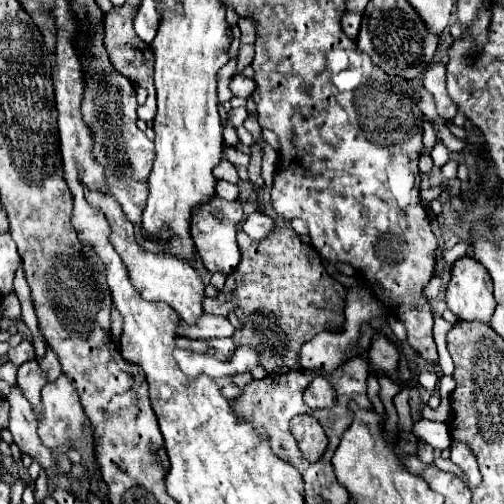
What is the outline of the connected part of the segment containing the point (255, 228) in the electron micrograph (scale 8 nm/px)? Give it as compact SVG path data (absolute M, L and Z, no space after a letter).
M252 212L244 224L242 224L242 230L254 238L254 240L260 240L260 238L266 238L270 232L272 232L272 226L274 226L274 220L268 216L268 214L260 214L260 212Z

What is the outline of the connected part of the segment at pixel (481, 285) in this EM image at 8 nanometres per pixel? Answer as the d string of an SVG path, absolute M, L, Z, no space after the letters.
M464 256L452 264L452 278L446 290L446 304L460 320L490 322L494 312L492 280L484 266Z

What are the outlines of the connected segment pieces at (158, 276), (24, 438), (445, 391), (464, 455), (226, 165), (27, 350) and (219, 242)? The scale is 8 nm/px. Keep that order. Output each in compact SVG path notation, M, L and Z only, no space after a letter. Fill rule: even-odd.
M90 190L86 194L86 200L90 206L98 208L104 218L108 220L112 232L110 232L110 242L114 246L114 250L120 254L124 266L128 268L128 276L130 276L130 282L134 286L134 290L148 302L166 302L170 308L174 308L178 312L178 316L192 324L200 318L202 314L202 300L204 300L204 284L202 284L202 278L198 274L198 270L194 266L190 266L188 262L180 260L180 258L174 258L170 254L152 254L152 252L146 252L142 250L138 244L136 244L136 238L134 238L134 226L132 222L128 222L128 218L124 218L124 212L120 210L120 204L110 196L110 194L104 194L100 190Z
M12 386L10 394L8 394L8 402L10 402L10 426L8 426L8 430L12 432L16 446L20 448L20 452L30 454L46 472L50 472L56 462L54 462L50 450L38 438L36 416L32 412L30 402L24 398L24 394L20 392L18 386Z
M444 375L439 380L438 388L441 397L449 398L456 388L456 382L452 378L452 376Z
M454 440L452 446L450 446L450 450L452 450L452 462L458 464L468 474L470 488L478 486L480 484L480 472L478 472L478 462L476 462L470 446L466 442Z
M222 160L222 162L214 168L214 176L216 176L218 180L226 180L226 182L232 182L232 184L236 184L236 182L238 182L236 168L234 168L228 160Z
M25 339L18 346L11 347L7 355L9 360L18 368L24 362L35 358L33 344Z
M214 196L210 202L206 202L204 206L200 206L194 212L194 220L192 220L192 238L196 242L198 254L204 262L204 266L214 274L220 272L224 276L232 274L236 270L236 266L240 264L240 250L238 250L238 242L236 242L236 224L242 220L244 212L242 212L242 204L238 200L234 202L226 202L220 196ZM216 210L222 212L224 220L220 222L216 218Z

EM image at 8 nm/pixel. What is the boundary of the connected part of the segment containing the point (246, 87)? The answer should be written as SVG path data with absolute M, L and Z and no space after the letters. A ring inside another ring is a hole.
M236 74L232 76L230 80L230 90L234 96L240 96L240 98L250 98L256 90L256 82L253 78L248 78L244 74Z

